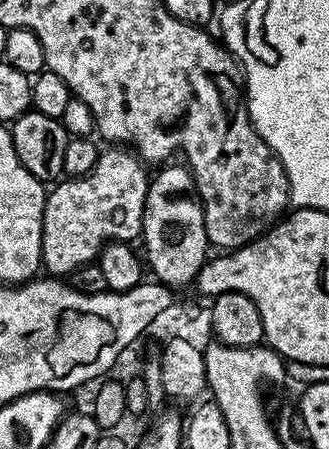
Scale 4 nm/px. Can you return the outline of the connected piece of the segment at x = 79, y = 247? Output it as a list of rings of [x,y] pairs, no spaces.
[[[105,149],[98,153],[91,172],[82,178],[58,181],[45,195],[41,264],[50,275],[69,276],[73,270],[92,263],[108,243],[129,244],[141,233],[150,171],[145,171],[146,163],[132,149]]]

